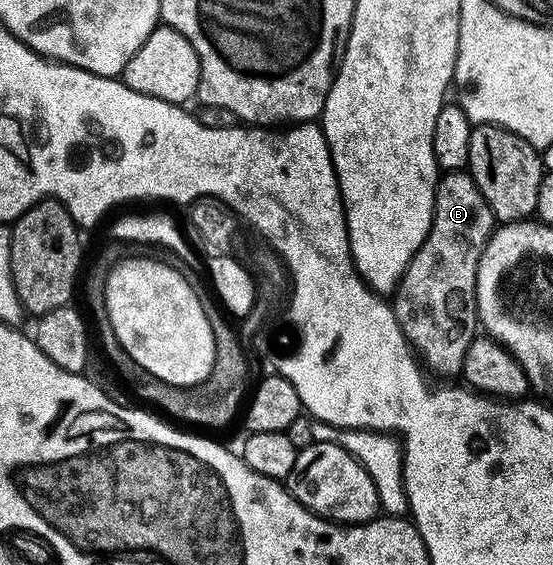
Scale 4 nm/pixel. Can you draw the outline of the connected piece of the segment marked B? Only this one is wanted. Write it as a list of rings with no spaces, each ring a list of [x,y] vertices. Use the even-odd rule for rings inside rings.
[[[469,170],[448,171],[439,178],[430,232],[409,256],[406,270],[396,283],[398,292],[392,298],[398,328],[431,376],[457,376],[464,365],[468,345],[472,345],[479,330],[474,282],[482,251],[495,226],[494,213]]]

